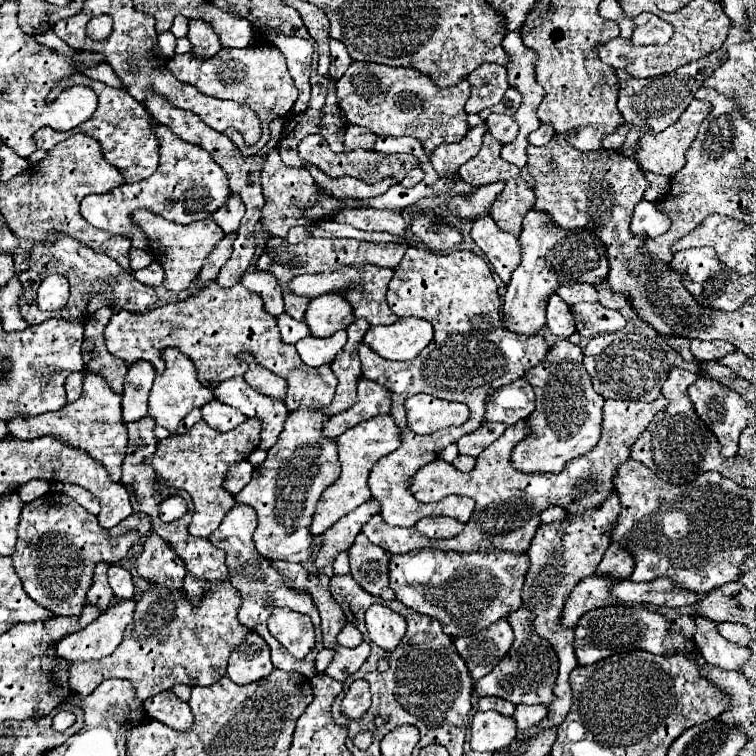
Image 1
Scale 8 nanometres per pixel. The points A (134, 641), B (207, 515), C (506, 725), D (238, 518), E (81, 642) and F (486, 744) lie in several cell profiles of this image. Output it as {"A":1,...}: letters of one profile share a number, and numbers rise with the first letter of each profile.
{"A":1,"B":2,"C":3,"D":4,"E":5,"F":3}

